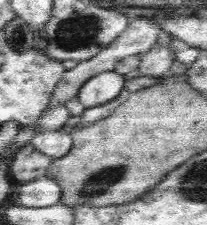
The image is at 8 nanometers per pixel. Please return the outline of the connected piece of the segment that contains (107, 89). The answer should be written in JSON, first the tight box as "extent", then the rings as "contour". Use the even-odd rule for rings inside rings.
{"extent":[77,71,126,109],"contour":[[[115,71],[100,72],[93,75],[77,93],[77,100],[85,109],[92,109],[114,99],[126,86],[124,75]]]}

